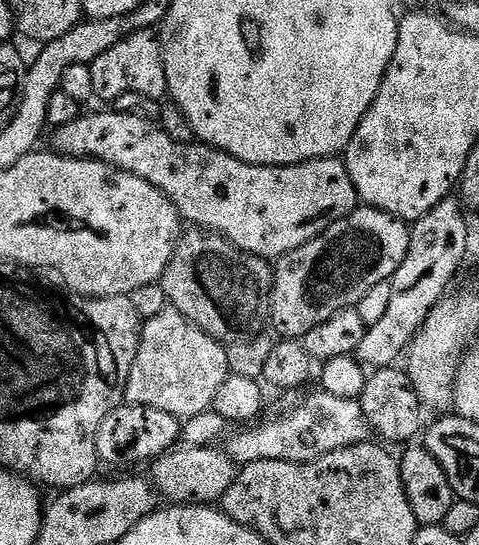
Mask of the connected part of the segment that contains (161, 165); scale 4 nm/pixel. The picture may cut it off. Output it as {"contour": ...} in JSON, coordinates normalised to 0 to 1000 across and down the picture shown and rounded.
{"contour":[[[186,207],[180,215],[161,215],[154,222],[144,222],[138,229],[127,229],[111,244],[109,272],[125,281],[132,288],[167,288],[171,292],[192,292],[196,295],[217,295],[219,301],[251,310],[257,317],[280,317],[290,328],[299,328],[307,336],[315,336],[334,354],[349,358],[349,365],[357,365],[357,372],[367,380],[370,389],[378,393],[388,407],[405,406],[405,415],[418,417],[422,422],[434,424],[451,433],[470,437],[478,448],[493,457],[505,457],[509,464],[522,464],[534,472],[551,472],[555,475],[576,475],[599,468],[608,461],[616,461],[624,453],[633,453],[649,439],[658,439],[666,429],[678,428],[699,409],[708,409],[720,396],[747,382],[749,363],[741,343],[733,336],[733,321],[724,314],[718,294],[704,288],[676,288],[658,295],[643,295],[624,303],[593,303],[591,306],[557,306],[555,303],[518,303],[499,292],[491,292],[482,284],[461,281],[453,273],[443,273],[436,266],[405,262],[384,266],[382,262],[365,262],[355,255],[342,239],[326,228],[309,229],[294,215],[284,215],[278,207]]]}

